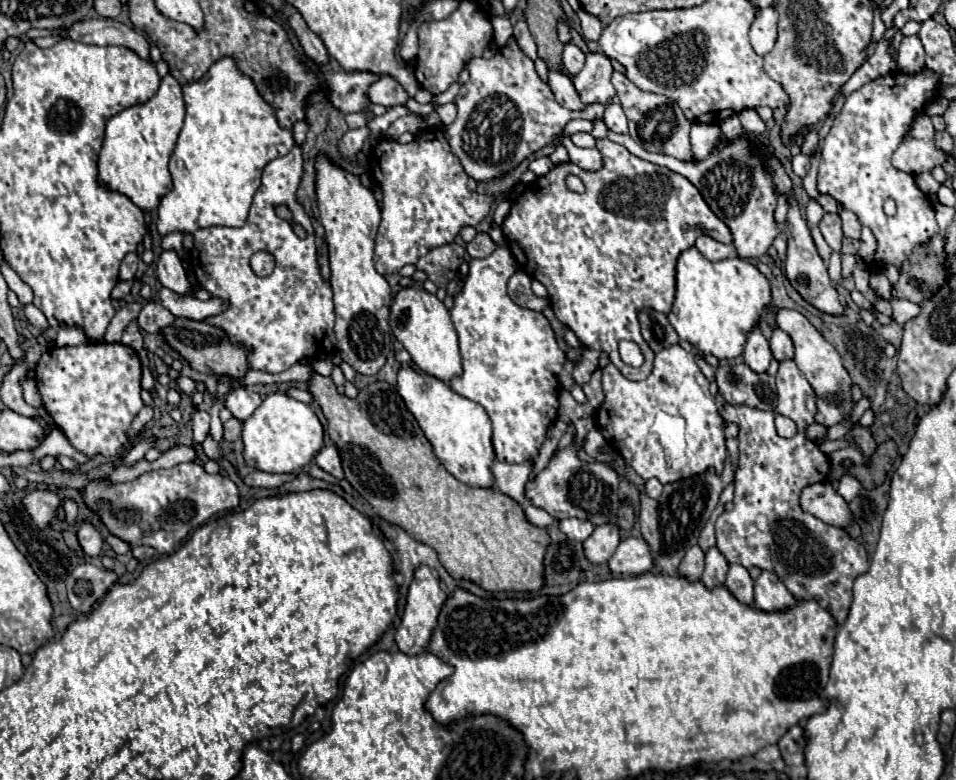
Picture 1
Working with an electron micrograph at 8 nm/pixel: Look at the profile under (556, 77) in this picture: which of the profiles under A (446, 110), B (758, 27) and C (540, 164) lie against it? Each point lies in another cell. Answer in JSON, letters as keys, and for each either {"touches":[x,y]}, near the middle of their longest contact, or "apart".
{"A":"apart","B":"apart","C":"apart"}

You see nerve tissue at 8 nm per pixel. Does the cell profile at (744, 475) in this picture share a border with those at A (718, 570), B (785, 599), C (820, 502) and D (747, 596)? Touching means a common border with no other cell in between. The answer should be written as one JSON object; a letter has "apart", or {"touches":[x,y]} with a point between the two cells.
{"A":{"touches":[722,554]},"B":{"touches":[781,582]},"C":{"touches":[813,514]},"D":{"touches":[739,564]}}

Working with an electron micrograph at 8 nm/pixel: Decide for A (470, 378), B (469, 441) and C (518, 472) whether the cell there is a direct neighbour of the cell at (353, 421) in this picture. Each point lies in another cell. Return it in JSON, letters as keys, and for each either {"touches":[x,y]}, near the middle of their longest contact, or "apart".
{"A":"apart","B":{"touches":[431,446]},"C":{"touches":[509,496]}}

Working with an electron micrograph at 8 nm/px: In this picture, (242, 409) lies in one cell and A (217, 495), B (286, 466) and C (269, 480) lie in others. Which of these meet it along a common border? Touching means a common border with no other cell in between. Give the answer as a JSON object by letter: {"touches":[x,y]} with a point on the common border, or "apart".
{"A":"apart","B":{"touches":[254,412]},"C":"apart"}

